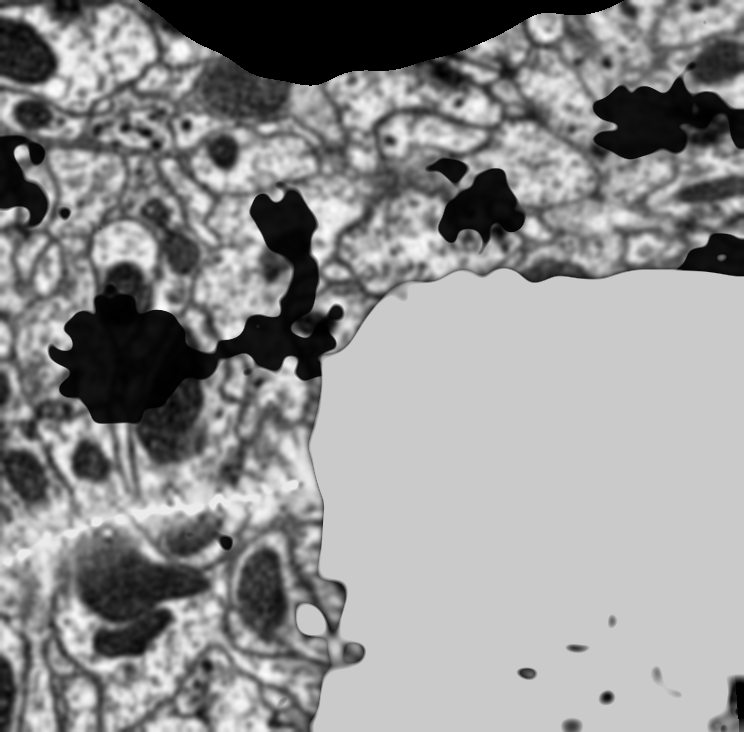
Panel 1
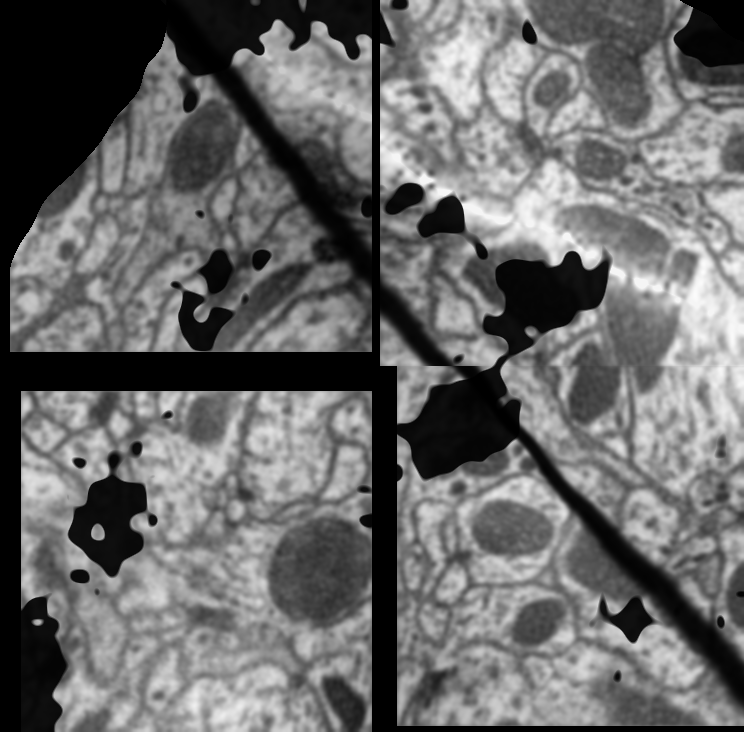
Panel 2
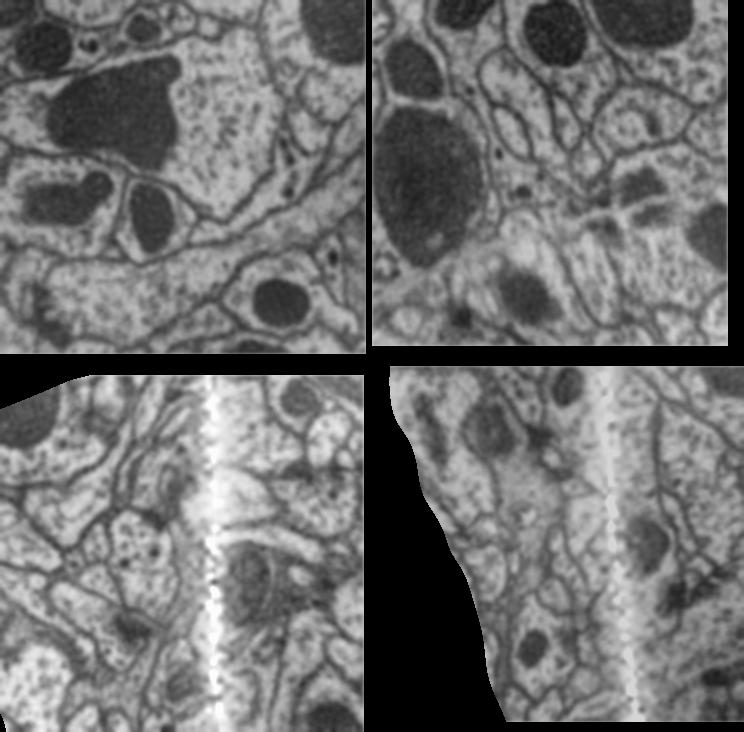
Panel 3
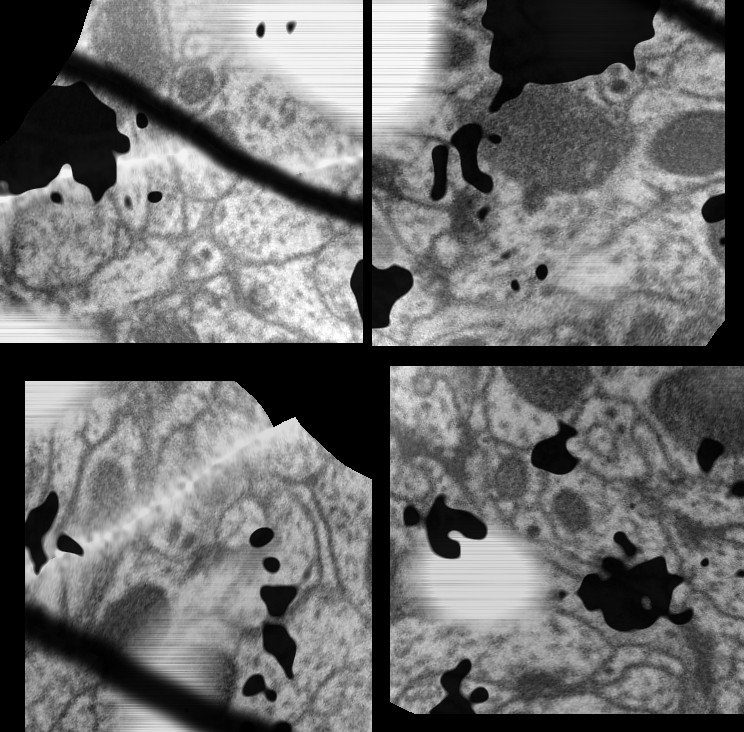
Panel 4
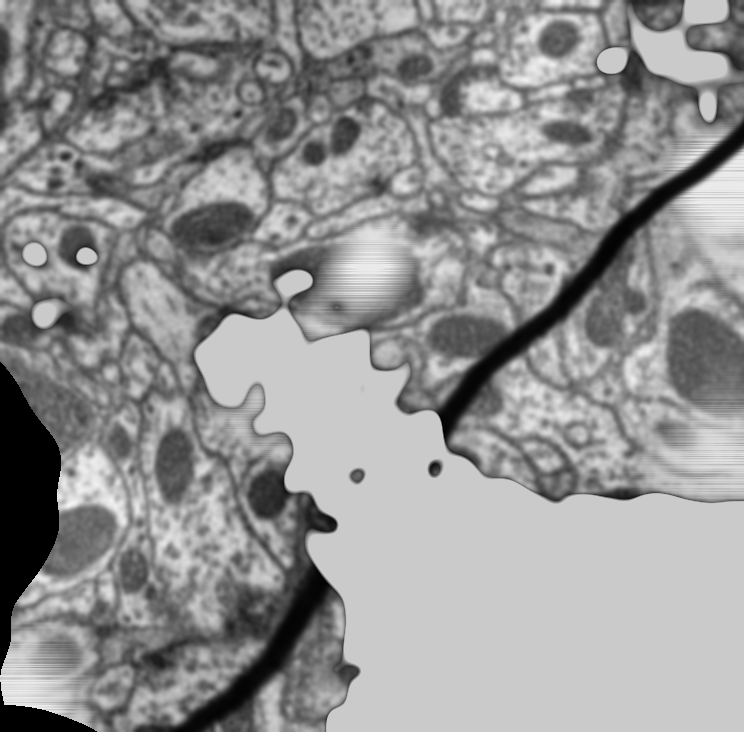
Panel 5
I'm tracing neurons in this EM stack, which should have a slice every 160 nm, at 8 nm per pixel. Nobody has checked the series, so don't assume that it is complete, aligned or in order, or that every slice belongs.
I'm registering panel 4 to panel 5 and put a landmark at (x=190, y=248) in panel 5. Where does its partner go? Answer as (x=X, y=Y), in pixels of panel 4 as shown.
(x=165, y=326)

